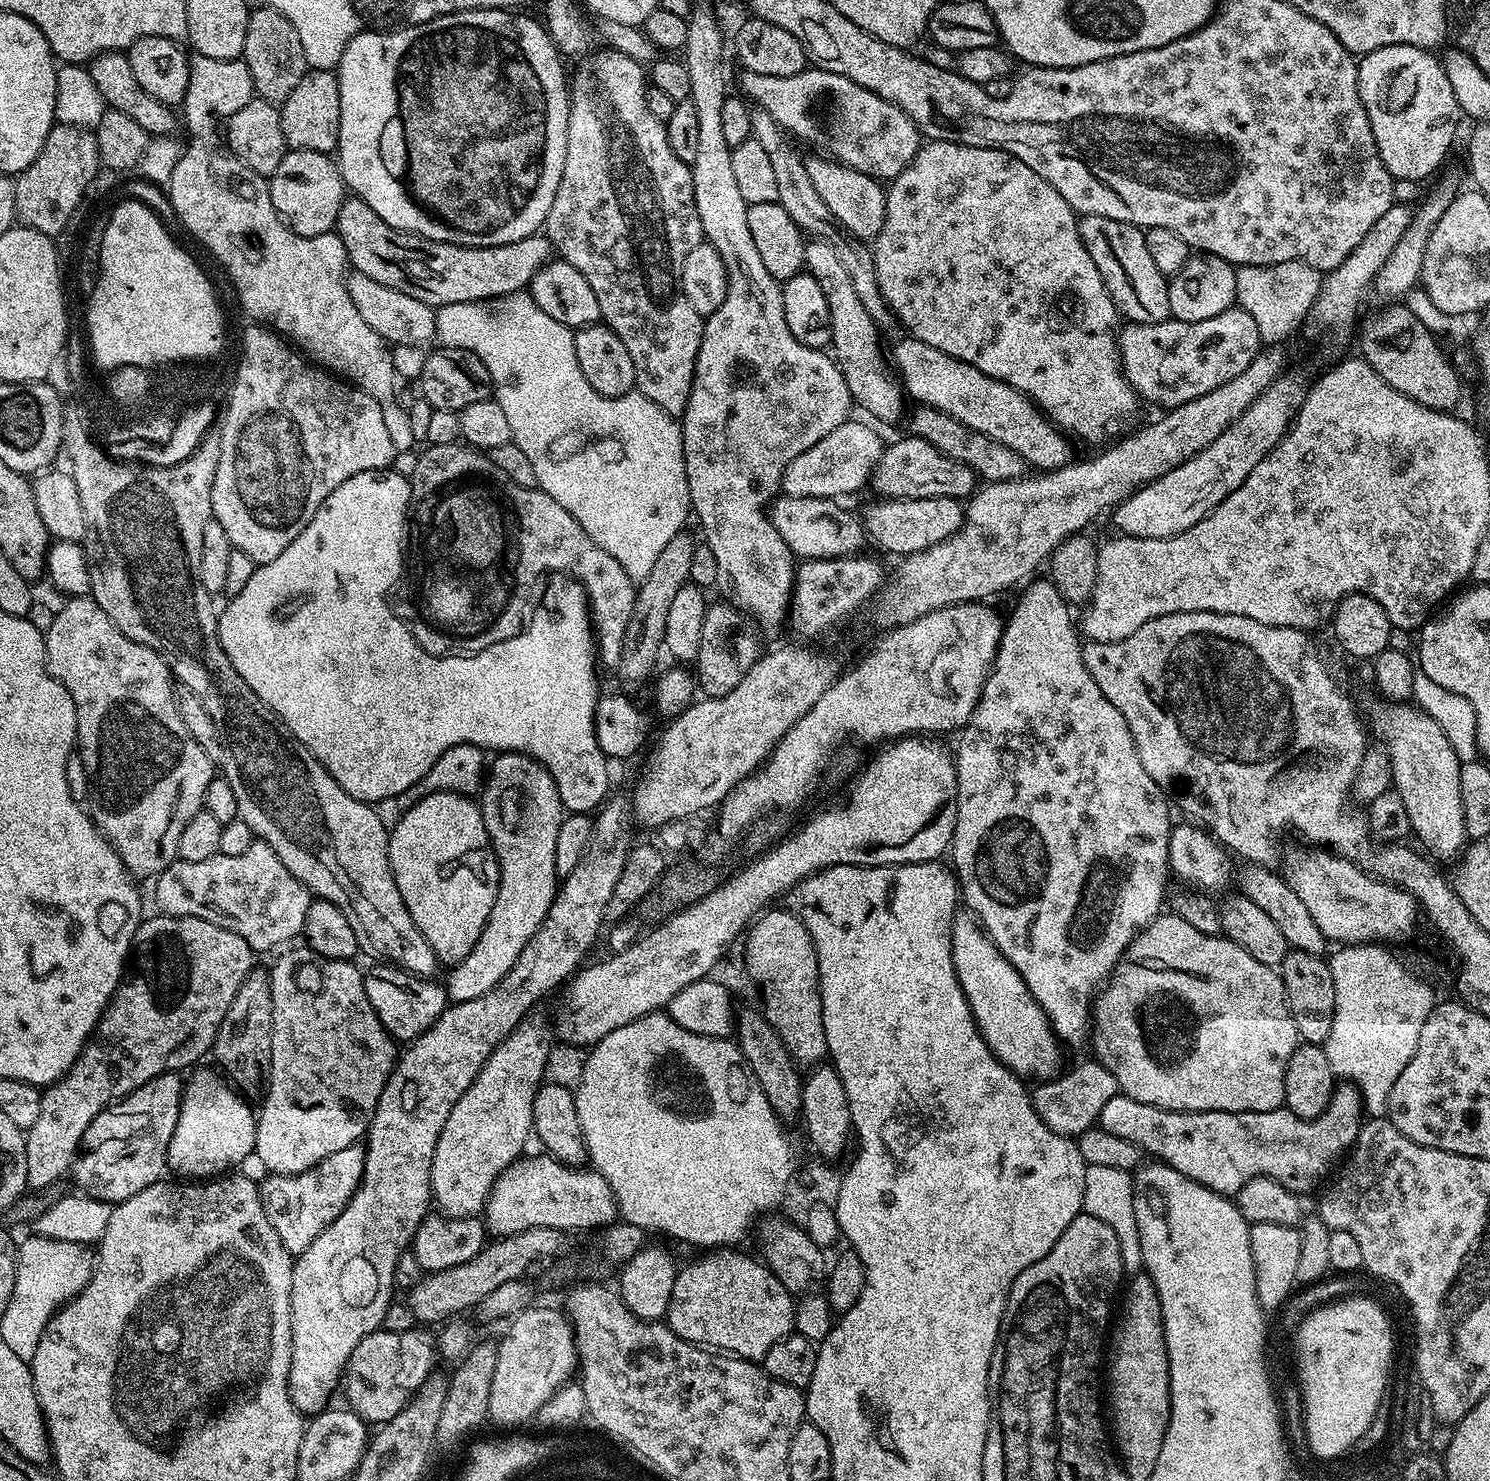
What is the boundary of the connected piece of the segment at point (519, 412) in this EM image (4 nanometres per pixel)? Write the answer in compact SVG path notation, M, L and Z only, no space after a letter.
M522 291L522 292L511 292L511 294L510 294L510 295L509 295L509 296L497 296L497 297L496 297L496 299L494 299L494 300L486 300L486 301L483 301L483 302L481 302L481 303L480 303L480 305L479 305L479 306L477 306L477 308L468 308L468 324L460 324L460 328L456 328L456 330L454 330L454 332L460 332L460 340L468 340L468 352L473 352L473 354L474 354L474 355L475 355L475 356L477 356L477 357L478 357L478 359L479 359L479 360L480 360L480 361L482 361L482 363L483 363L483 364L484 364L484 365L485 365L485 366L486 366L486 370L487 370L487 371L488 371L488 373L489 373L489 374L490 374L490 378L491 378L491 379L492 379L492 386L493 386L493 389L494 389L494 399L495 399L495 400L496 400L496 401L497 401L497 402L498 402L498 406L502 406L502 411L504 411L504 412L505 412L505 413L506 413L506 419L507 419L507 420L508 420L508 422L509 422L509 425L510 425L510 434L511 434L511 435L512 435L512 438L511 438L511 443L514 443L514 444L516 444L516 445L517 445L517 446L518 446L518 450L522 450L522 451L524 451L524 452L525 452L525 454L526 454L526 459L527 459L527 460L528 460L528 461L529 461L529 462L531 462L531 463L532 463L532 465L533 465L533 466L534 466L534 478L535 478L535 479L536 479L536 487L538 487L538 488L540 488L540 489L542 489L542 490L543 490L543 491L544 491L544 492L545 492L545 493L546 493L546 494L550 494L550 498L554 498L554 502L558 502L558 506L563 506L563 507L564 507L564 508L565 508L565 510L567 510L567 512L569 512L569 513L570 513L570 514L574 514L574 522L578 522L578 526L582 526L582 530L586 530L586 534L590 534L590 538L594 538L594 542L595 542L595 543L596 543L596 544L597 544L597 545L598 545L598 546L602 546L602 550L606 550L606 554L610 554L610 558L614 558L614 559L615 559L615 561L617 561L617 562L618 562L618 566L622 566L622 570L626 570L626 574L627 574L627 575L628 575L628 576L629 576L629 577L630 577L630 578L631 578L631 580L632 580L632 581L633 581L633 582L639 582L639 581L642 581L642 580L644 580L644 579L645 579L645 578L646 578L646 574L650 574L650 569L652 569L652 567L654 567L654 562L655 562L655 561L657 561L657 559L658 559L658 554L662 554L662 550L663 550L663 549L665 549L665 547L666 547L666 546L667 546L667 544L668 544L668 543L670 543L670 538L674 538L674 537L675 537L675 536L677 536L677 534L679 534L679 533L680 533L680 532L682 532L682 531L685 531L685 528L686 528L686 525L684 525L684 523L686 523L686 522L687 522L687 520L688 520L688 516L689 516L689 520L690 520L690 513L691 513L691 512L692 512L692 500L691 500L691 498L690 498L690 497L689 497L689 496L688 496L688 483L687 483L687 482L686 482L686 466L685 466L685 465L684 465L684 464L683 464L683 463L682 463L682 428L681 428L681 425L680 425L680 424L679 424L679 423L676 423L676 422L674 422L674 420L673 420L673 418L674 418L674 417L673 417L673 416L671 416L671 415L670 415L670 414L666 414L666 410L662 410L662 406L654 406L654 402L650 402L650 398L646 398L646 397L645 397L645 396L643 396L643 394L641 394L641 393L640 393L640 391L639 391L639 390L633 390L633 391L630 391L630 392L627 392L627 394L625 394L625 395L624 395L624 396L619 396L619 397L618 397L618 398L606 398L606 397L605 397L605 396L603 396L603 395L602 395L602 394L598 394L598 390L594 390L594 386L590 386L590 382L586 382L586 374L582 374L582 366L578 366L578 354L574 354L574 332L573 332L573 329L570 329L570 328L568 328L568 327L566 327L566 326L565 326L565 325L564 325L564 324L563 324L563 323L562 323L562 322L558 322L558 321L557 321L557 320L556 320L556 319L554 319L554 318L550 318L550 314L546 314L546 313L545 313L545 312L543 312L543 310L542 310L542 309L541 309L541 308L539 308L539 307L538 307L538 305L536 305L536 303L535 303L535 302L534 302L534 298L533 298L533 297L532 297L532 296L531 296L531 295L530 295L530 294L529 294L529 293L528 293L528 292L527 292L527 291Z

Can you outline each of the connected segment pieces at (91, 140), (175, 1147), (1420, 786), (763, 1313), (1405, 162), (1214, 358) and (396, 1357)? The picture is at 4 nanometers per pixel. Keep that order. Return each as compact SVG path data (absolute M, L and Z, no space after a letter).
M53 124L38 158L15 177L17 217L42 234L59 236L66 222L76 216L80 199L85 199L91 179L101 167L95 131Z
M219 1071L196 1072L187 1077L184 1085L182 1108L178 1110L178 1124L174 1126L174 1136L168 1147L168 1168L176 1171L180 1178L216 1178L229 1170L236 1170L247 1156L256 1151L257 1113L247 1099L232 1087L231 1083Z
M1379 702L1372 708L1372 728L1370 724L1370 732L1373 736L1376 735L1379 743L1383 746L1389 757L1389 764L1392 770L1392 783L1391 787L1398 794L1398 798L1402 802L1402 806L1406 806L1406 814L1410 814L1410 826L1412 827L1411 835L1417 836L1430 851L1436 856L1452 856L1455 857L1457 853L1465 847L1466 833L1464 831L1464 815L1461 812L1461 798L1460 787L1458 786L1458 774L1460 773L1461 760L1454 752L1453 746L1450 746L1450 741L1446 738L1446 734L1442 732L1442 728L1438 726L1437 722L1434 722L1434 718L1425 716L1418 707L1413 706L1408 702Z
M705 1251L677 1271L666 1323L686 1342L760 1362L770 1346L793 1335L796 1305L793 1293L767 1263L736 1251Z
M1399 44L1382 46L1358 60L1356 73L1358 90L1362 93L1362 106L1366 106L1370 130L1374 130L1378 154L1393 180L1427 181L1426 178L1431 172L1439 170L1440 163L1443 162L1444 155L1451 150L1452 143L1456 140L1456 131L1460 128L1462 113L1458 98L1454 98L1454 86L1450 86L1450 78L1446 78L1443 63L1432 56L1435 55L1427 48Z
M1239 306L1228 308L1222 314L1214 314L1214 318L1205 318L1203 322L1182 322L1169 318L1153 324L1128 322L1125 325L1118 332L1120 366L1124 377L1131 382L1141 401L1161 404L1164 410L1177 408L1194 398L1202 398L1202 394L1218 390L1218 386L1230 382L1230 378L1238 378L1238 374L1246 371L1262 350L1258 322L1254 322L1254 318L1250 318L1250 314Z
M417 1326L410 1331L386 1331L383 1328L371 1332L354 1348L348 1360L348 1372L352 1377L345 1379L347 1405L367 1423L383 1424L403 1410L405 1405L429 1379L435 1360L438 1360L438 1340L429 1329Z

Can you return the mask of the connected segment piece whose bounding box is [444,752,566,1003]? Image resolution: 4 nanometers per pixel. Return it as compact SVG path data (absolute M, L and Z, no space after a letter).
M501 752L493 760L496 761L493 764L491 761L490 767L487 769L484 787L478 796L478 803L482 818L486 822L486 830L492 843L492 849L496 852L496 858L500 862L500 889L496 895L494 910L490 910L490 918L486 922L482 934L478 934L478 942L474 942L474 950L470 950L470 954L466 954L466 958L462 958L457 964L451 965L449 972L452 973L449 974L448 984L446 983L444 988L451 1003L466 1002L480 998L484 994L489 993L494 986L498 986L498 982L502 982L502 978L506 978L506 974L510 974L514 962L518 962L518 954L522 954L522 949L526 947L526 942L530 942L530 938L534 938L534 934L538 934L538 926L542 926L542 922L546 918L546 914L550 910L550 906L554 902L558 891L558 877L556 867L554 866L554 850L558 843L558 826L562 826L566 815L564 803L560 801L560 795L558 794L558 786L551 774L540 763L530 756L522 755L520 752Z

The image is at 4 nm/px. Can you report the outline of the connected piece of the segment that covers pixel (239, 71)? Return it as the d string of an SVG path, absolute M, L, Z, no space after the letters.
M194 54L189 59L190 82L187 83L186 94L180 105L180 114L184 123L188 123L188 128L200 140L205 140L210 147L221 147L222 136L216 133L216 123L227 121L238 110L242 110L247 102L250 102L255 97L255 88L253 86L253 78L250 75L250 70L244 62L240 68L236 68L236 72L232 72L232 60L206 58L204 55Z

